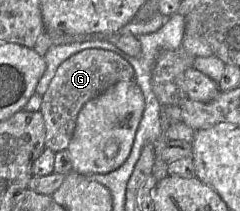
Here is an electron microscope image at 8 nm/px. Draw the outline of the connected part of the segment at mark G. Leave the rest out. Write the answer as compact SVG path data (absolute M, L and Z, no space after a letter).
M86 49L65 60L58 67L48 89L42 96L39 111L45 123L45 147L54 153L66 150L74 134L77 117L82 107L116 83L130 80L134 80L133 67L112 51Z

